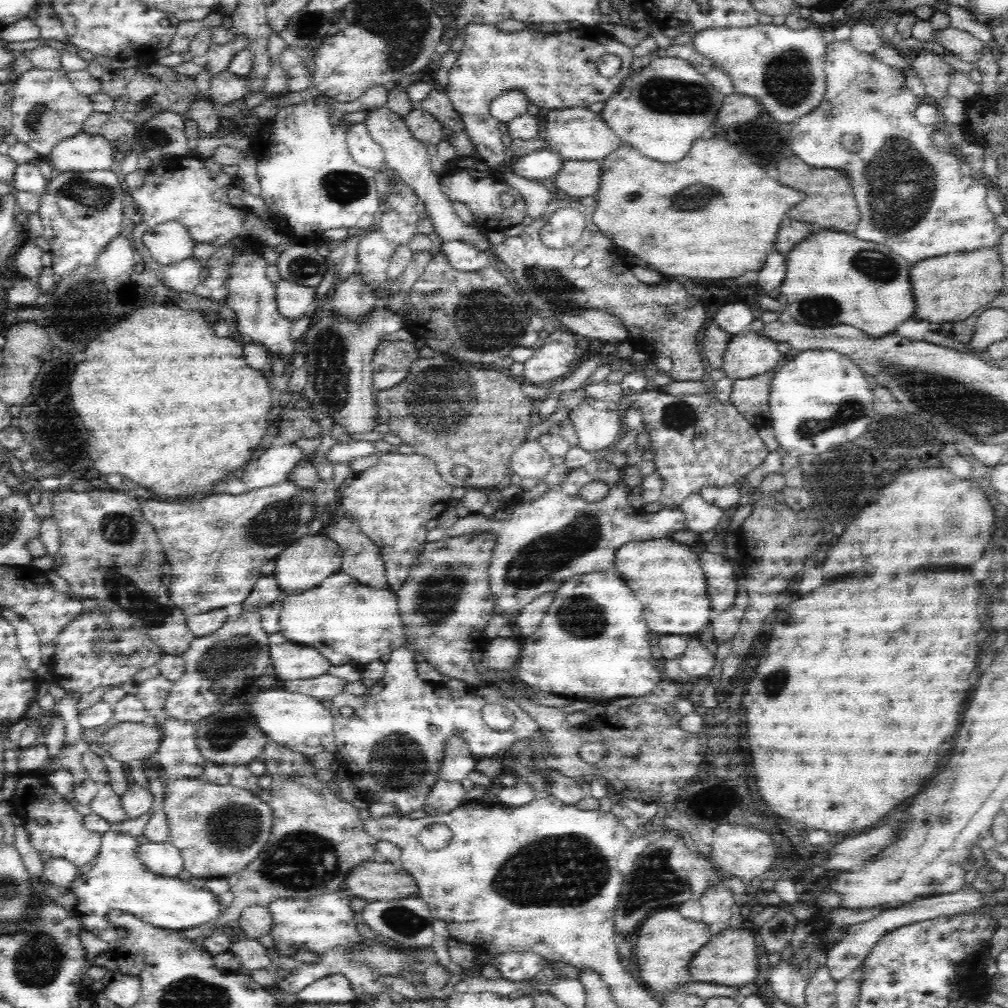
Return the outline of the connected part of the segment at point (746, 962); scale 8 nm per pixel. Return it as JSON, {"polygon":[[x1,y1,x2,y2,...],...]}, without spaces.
{"polygon":[[729,927,726,932,714,936,708,944,704,944,704,948,700,948,700,952,696,952,696,956,692,958,690,966,688,966,688,974,692,978,692,982,712,982,720,986,728,986,737,988,752,982,757,975,758,970,758,952,756,946,759,940,752,934,752,929,735,929]]}

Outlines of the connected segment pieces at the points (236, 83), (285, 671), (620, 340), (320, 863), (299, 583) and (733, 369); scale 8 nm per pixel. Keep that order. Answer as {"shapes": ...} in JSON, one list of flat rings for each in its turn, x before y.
{"shapes":[[[228,69,212,75,208,97,213,102,228,104,243,99,249,92,245,77,238,76]],[[272,634,269,642,271,674,278,680,316,678,328,672,331,662,319,650,284,640,281,634]],[[582,309,571,315,560,315,560,324,566,324,566,330,572,330,574,336,598,340,608,347,615,348,630,341,628,330,616,316,596,309]],[[270,741,259,759,266,763,268,774,273,778,269,788,270,802,268,802,273,817,271,836,259,856,256,856,246,868,228,878,229,891,235,897,230,906,224,907,222,916,216,919,218,928,236,925,241,912,249,906,267,907,274,900,282,898,309,899,330,892,344,893,346,892,344,880,348,880,352,870,356,870,364,862,377,859,378,842,366,833,364,822,359,816,359,804,343,802,328,786,318,782,314,768,310,766,309,757,294,754,294,751]],[[325,534,306,535,285,548,275,559,274,576,281,592,300,594,314,588,329,576,340,572,343,552,340,545]],[[758,333,740,335,729,344,722,369,733,381,763,375,776,368,780,356,777,346]]]}

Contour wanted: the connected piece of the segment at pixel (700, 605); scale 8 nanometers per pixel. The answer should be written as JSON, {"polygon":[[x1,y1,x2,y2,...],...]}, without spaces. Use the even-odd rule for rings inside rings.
{"polygon":[[666,537,624,544,616,553,615,568,644,606,648,628,656,634,699,636,710,624,710,598,700,558,688,546]]}

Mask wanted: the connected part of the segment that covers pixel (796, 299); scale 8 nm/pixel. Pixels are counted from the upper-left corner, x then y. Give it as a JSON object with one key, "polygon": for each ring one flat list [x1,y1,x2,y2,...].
{"polygon":[[824,229,822,231,811,234,800,246,792,248,787,258,786,280,782,283,781,292,788,298,786,300,786,306,788,306,788,312,790,316,794,318,792,322,800,324,807,328,832,328,832,326,838,326,838,324,846,324,852,328,859,329,864,332,865,336,872,338,873,340,880,340,884,336,890,336,890,334,896,334,900,325,908,322,912,316,914,316,914,296,912,296,911,282,910,282,910,266,906,264,904,258,896,256,890,248,886,246,880,246,880,244,874,244,872,242,864,242,864,240,858,240,856,236,851,233,845,233,840,231,831,231,830,229]]}

